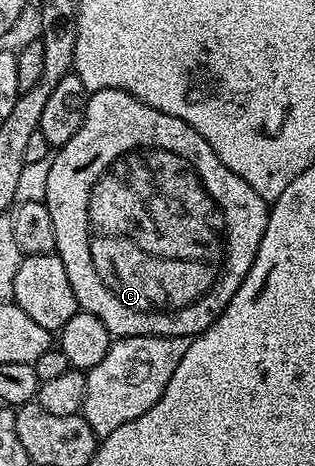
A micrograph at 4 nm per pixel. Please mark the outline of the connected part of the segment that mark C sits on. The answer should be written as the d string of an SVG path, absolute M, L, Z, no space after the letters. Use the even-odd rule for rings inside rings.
M102 89L101 91L91 92L86 105L84 120L78 129L78 133L74 133L74 137L70 137L70 141L66 141L66 145L59 147L51 158L52 164L50 165L43 202L47 203L50 209L50 221L54 221L55 254L59 255L62 265L66 265L66 277L70 277L70 289L74 289L74 297L79 310L94 313L94 317L98 317L98 321L102 321L102 325L106 325L106 329L113 337L126 335L186 335L195 337L207 332L208 328L213 326L217 319L221 318L226 305L232 302L234 296L238 294L242 281L247 279L250 273L250 265L256 261L258 245L262 245L266 233L266 225L270 214L269 204L265 203L262 197L258 197L258 193L254 193L254 189L250 189L250 185L246 181L242 181L242 177L238 177L238 173L230 173L230 169L226 169L226 165L222 165L222 161L218 161L218 153L214 153L214 149L210 149L210 145L202 137L202 133L198 133L198 129L190 129L190 125L186 125L186 121L182 121L178 117L170 117L170 113L162 113L158 109L138 101L138 97L134 97L122 89Z

